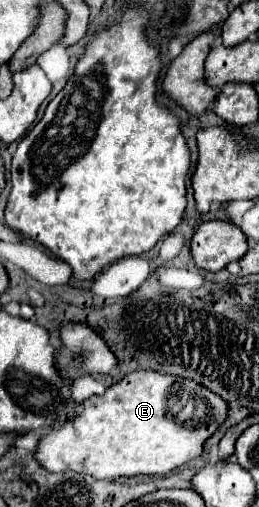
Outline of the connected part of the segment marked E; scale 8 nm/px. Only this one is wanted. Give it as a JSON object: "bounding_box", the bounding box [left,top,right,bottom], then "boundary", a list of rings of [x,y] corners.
{"bounding_box":[36,370,230,480],"boundary":[[[136,370],[112,384],[102,396],[82,402],[82,414],[40,438],[36,458],[50,472],[78,472],[96,480],[162,476],[196,460],[206,440],[230,412],[224,398],[206,386],[154,370]]]}

